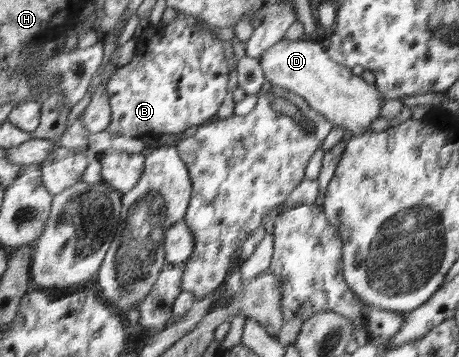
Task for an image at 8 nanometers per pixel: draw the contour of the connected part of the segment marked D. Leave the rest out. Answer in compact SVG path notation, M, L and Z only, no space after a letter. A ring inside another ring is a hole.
M285 39L259 59L264 81L268 80L272 85L279 85L304 97L315 111L332 122L332 127L342 127L358 136L366 131L383 111L383 97L376 85L369 85L361 76L353 75L351 69L333 61L326 45L317 40Z

